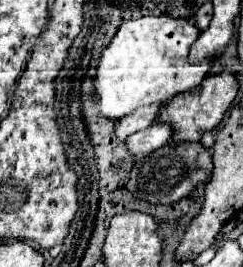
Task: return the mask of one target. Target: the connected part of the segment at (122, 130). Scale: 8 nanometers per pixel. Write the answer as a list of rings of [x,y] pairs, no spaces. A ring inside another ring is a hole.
[[[161,104],[143,106],[141,110],[135,110],[133,114],[127,114],[125,118],[121,118],[121,120],[117,122],[117,128],[115,128],[117,138],[125,140],[125,138],[131,136],[133,132],[145,130],[145,128],[149,128],[151,124],[155,124],[155,122],[157,122],[157,114],[159,114],[159,106],[161,106]]]

